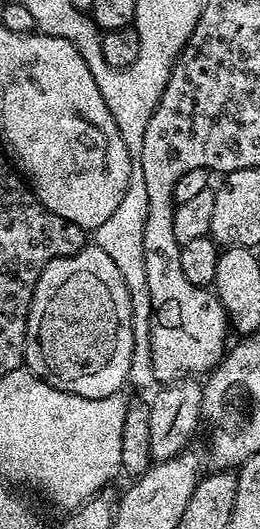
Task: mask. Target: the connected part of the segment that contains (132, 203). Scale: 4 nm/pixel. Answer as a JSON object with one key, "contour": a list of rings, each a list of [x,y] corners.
{"contour":[[[137,164],[131,170],[131,185],[124,198],[121,199],[121,207],[118,208],[103,224],[95,231],[95,245],[100,250],[109,254],[119,268],[123,280],[129,285],[134,295],[139,294],[141,298],[133,298],[133,349],[127,358],[129,368],[128,381],[134,382],[137,386],[154,385],[153,365],[151,364],[151,348],[149,347],[149,320],[151,311],[148,297],[145,294],[145,253],[141,251],[141,237],[145,231],[145,201],[147,192],[143,184],[143,168]]]}

